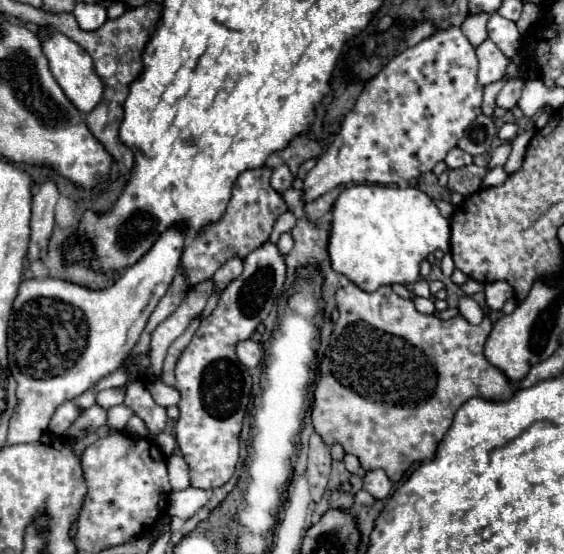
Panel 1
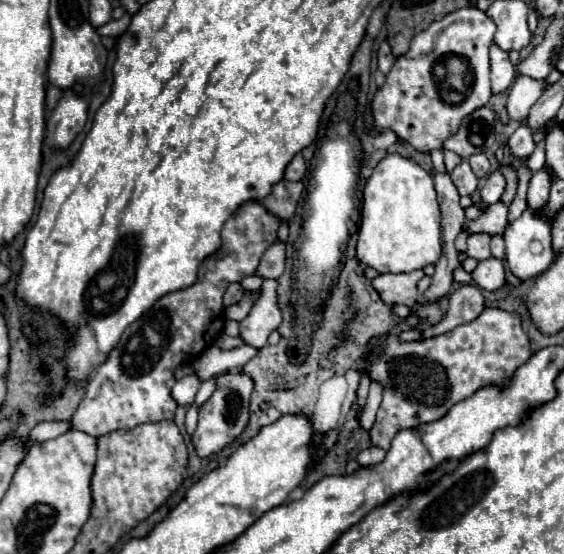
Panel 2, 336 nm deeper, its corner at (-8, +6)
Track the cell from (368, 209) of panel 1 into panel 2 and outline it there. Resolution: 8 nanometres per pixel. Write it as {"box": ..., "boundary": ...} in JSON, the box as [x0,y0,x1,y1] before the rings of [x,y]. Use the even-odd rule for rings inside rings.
{"box":[358,154,440,274],"boundary":[[[388,154],[378,162],[364,188],[358,260],[380,274],[412,272],[436,264],[440,258],[440,220],[432,176],[416,162]]]}

